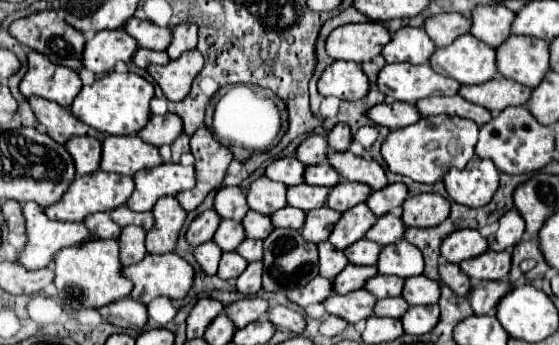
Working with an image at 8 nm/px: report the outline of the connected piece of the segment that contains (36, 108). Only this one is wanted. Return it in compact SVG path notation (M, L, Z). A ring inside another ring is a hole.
M27 97L39 125L47 131L49 137L53 137L57 143L65 143L71 135L95 135L97 139L103 139L103 135L89 125L81 123L77 117L71 115L69 109L61 109L55 101L45 101L43 97Z

